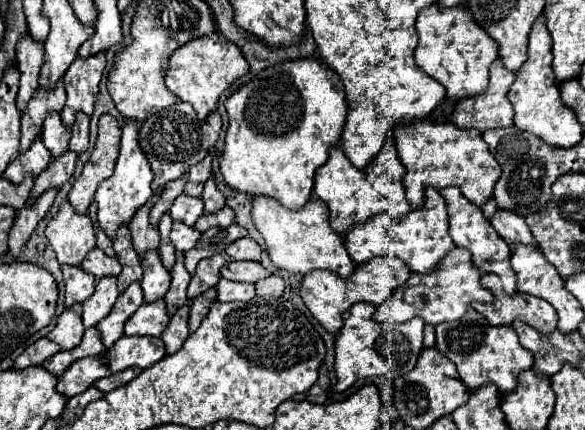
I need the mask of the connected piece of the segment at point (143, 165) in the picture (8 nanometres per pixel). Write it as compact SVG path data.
M132 121L122 129L120 157L116 161L114 175L110 179L106 179L104 183L100 183L96 197L94 197L94 201L98 203L98 223L110 239L116 239L118 229L122 225L128 225L132 221L132 217L136 215L138 207L142 207L152 197L152 189L150 189L152 179L154 179L154 175L150 171L150 165L148 165L146 157L142 155L142 149L138 147L138 123Z

